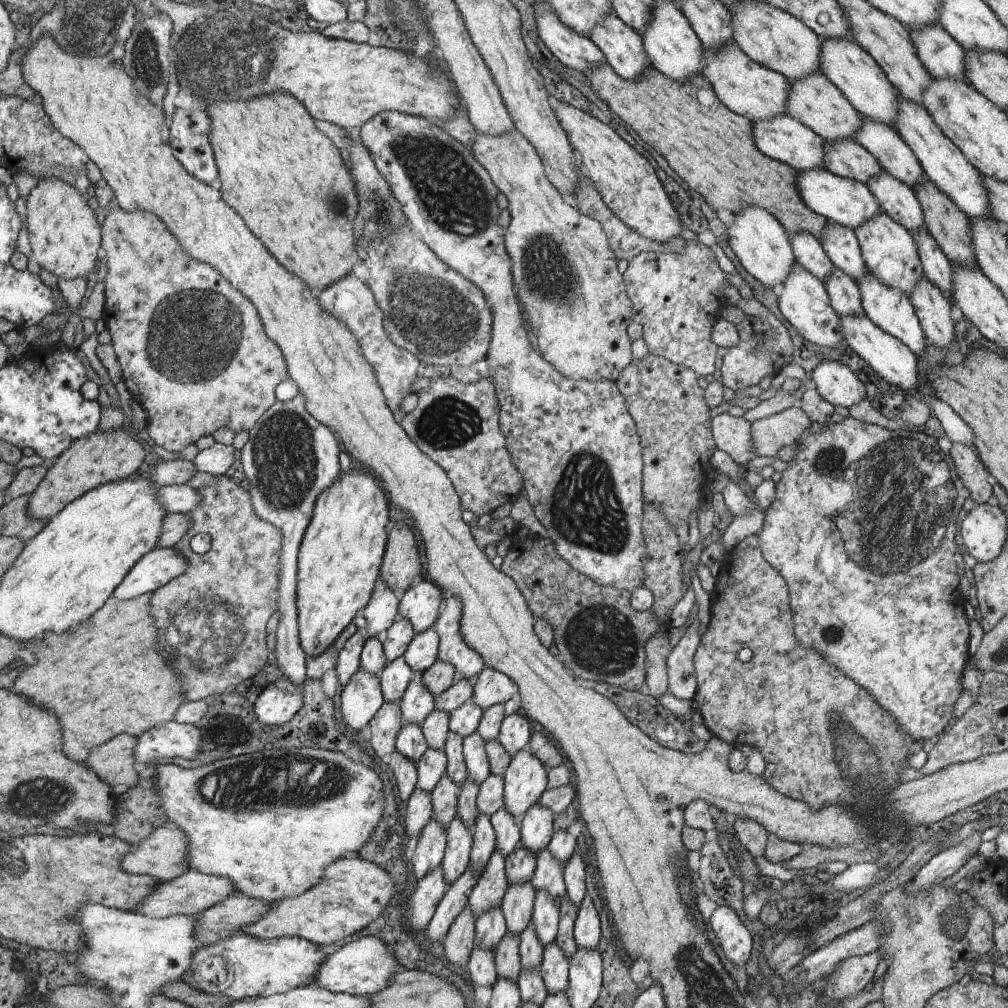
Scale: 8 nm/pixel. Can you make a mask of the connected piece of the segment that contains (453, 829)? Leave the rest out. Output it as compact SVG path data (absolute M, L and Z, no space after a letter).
M455 815L447 828L446 838L446 850L441 864L444 878L451 885L466 872L470 864L474 834Z

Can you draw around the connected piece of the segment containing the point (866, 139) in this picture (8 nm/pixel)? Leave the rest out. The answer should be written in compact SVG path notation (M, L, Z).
M861 117L863 118L863 124L855 137L856 141L865 150L868 150L878 160L880 167L893 178L896 178L908 187L916 187L922 179L924 172L912 150L904 143L904 140L897 134L896 130L881 123L874 123L867 117Z

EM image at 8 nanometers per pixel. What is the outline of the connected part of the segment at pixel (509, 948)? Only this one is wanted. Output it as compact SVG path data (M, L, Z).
M507 932L494 952L497 977L517 983L522 972L519 956L519 936L513 936Z

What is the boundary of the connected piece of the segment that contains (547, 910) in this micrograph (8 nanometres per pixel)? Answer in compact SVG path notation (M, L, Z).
M538 890L535 894L531 926L534 928L538 941L544 948L557 940L559 908L554 900L542 890Z

